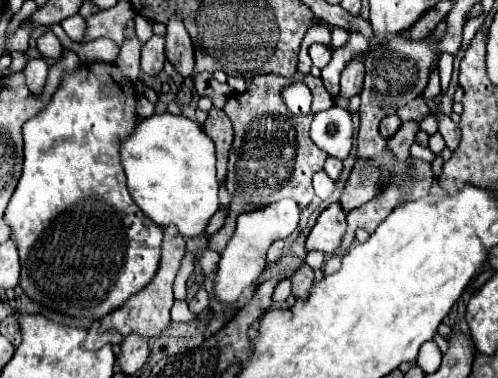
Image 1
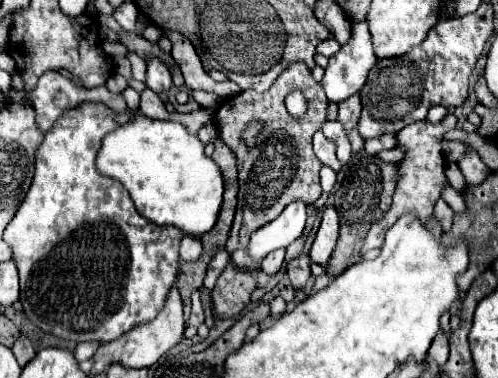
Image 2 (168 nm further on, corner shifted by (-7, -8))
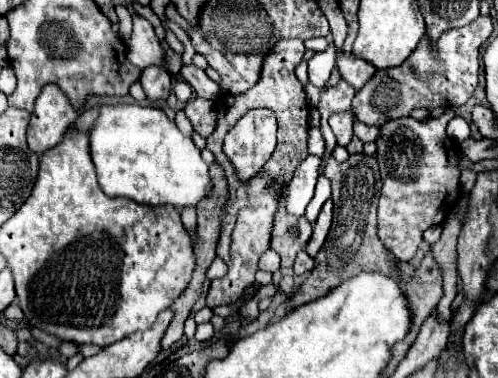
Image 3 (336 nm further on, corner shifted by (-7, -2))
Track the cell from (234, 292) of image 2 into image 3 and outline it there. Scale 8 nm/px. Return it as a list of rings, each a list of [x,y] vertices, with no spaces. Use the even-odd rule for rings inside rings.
[[[281,40],[271,54],[263,62],[263,72],[261,80],[249,88],[243,94],[221,94],[215,100],[215,112],[217,112],[217,128],[215,132],[207,138],[207,148],[215,154],[217,164],[225,170],[227,182],[229,182],[229,202],[227,210],[223,214],[223,224],[221,224],[221,236],[217,242],[217,256],[227,264],[229,272],[223,278],[211,280],[209,294],[207,294],[207,306],[215,308],[221,304],[231,304],[243,296],[243,290],[249,288],[255,282],[255,272],[257,272],[257,262],[261,254],[269,248],[271,244],[271,230],[273,230],[273,218],[277,214],[279,198],[283,196],[283,190],[291,182],[299,162],[309,156],[307,152],[307,118],[309,118],[309,104],[305,98],[303,84],[295,76],[295,68],[301,64],[305,54],[305,46],[301,40]],[[251,108],[271,108],[277,114],[277,148],[267,160],[267,164],[261,168],[261,172],[255,178],[249,178],[243,182],[237,174],[235,168],[231,166],[229,158],[223,154],[223,138],[225,134],[235,126],[235,122]]]

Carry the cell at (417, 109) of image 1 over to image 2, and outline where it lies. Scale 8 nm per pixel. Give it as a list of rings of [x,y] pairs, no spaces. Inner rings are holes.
[[[447,114],[439,124],[431,124],[431,122],[423,120],[423,122],[409,124],[395,134],[397,146],[401,146],[405,150],[405,156],[399,162],[395,162],[395,166],[397,166],[397,186],[395,186],[395,194],[393,194],[393,204],[385,212],[385,216],[371,226],[371,230],[365,238],[363,250],[381,248],[383,240],[385,240],[385,232],[395,224],[395,220],[399,216],[403,216],[403,212],[411,212],[411,214],[419,216],[419,220],[423,224],[427,224],[433,218],[433,206],[439,200],[445,184],[449,184],[447,176],[445,176],[445,156],[443,156],[443,150],[441,150],[441,142],[443,142],[445,132],[453,130],[455,126],[457,126],[457,116]]]

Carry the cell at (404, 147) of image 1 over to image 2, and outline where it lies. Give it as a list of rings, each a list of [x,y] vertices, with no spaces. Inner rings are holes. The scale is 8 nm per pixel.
[[[365,156],[349,164],[343,184],[339,186],[339,190],[335,190],[335,210],[339,214],[341,228],[331,260],[325,264],[327,276],[335,278],[361,260],[361,248],[369,232],[369,226],[387,212],[393,190],[395,190],[395,164],[381,164],[377,162],[377,156]]]

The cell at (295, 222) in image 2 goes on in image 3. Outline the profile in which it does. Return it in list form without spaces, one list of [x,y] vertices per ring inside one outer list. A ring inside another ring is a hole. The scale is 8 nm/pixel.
[[[307,156],[299,164],[299,168],[295,172],[295,178],[287,186],[291,190],[285,190],[285,210],[287,210],[289,216],[293,214],[295,218],[299,218],[299,216],[305,214],[305,208],[311,202],[313,192],[315,192],[319,164],[321,164],[321,160],[315,158],[315,156]]]

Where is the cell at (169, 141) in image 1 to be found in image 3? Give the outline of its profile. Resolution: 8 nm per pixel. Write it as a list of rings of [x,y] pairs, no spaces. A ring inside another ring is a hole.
[[[139,104],[103,106],[95,126],[89,130],[89,142],[91,158],[97,168],[97,180],[107,196],[125,196],[147,206],[171,204],[179,212],[183,208],[197,208],[199,202],[211,198],[213,180],[209,174],[209,164],[201,158],[201,150],[189,136],[181,134],[177,124],[159,108]]]

